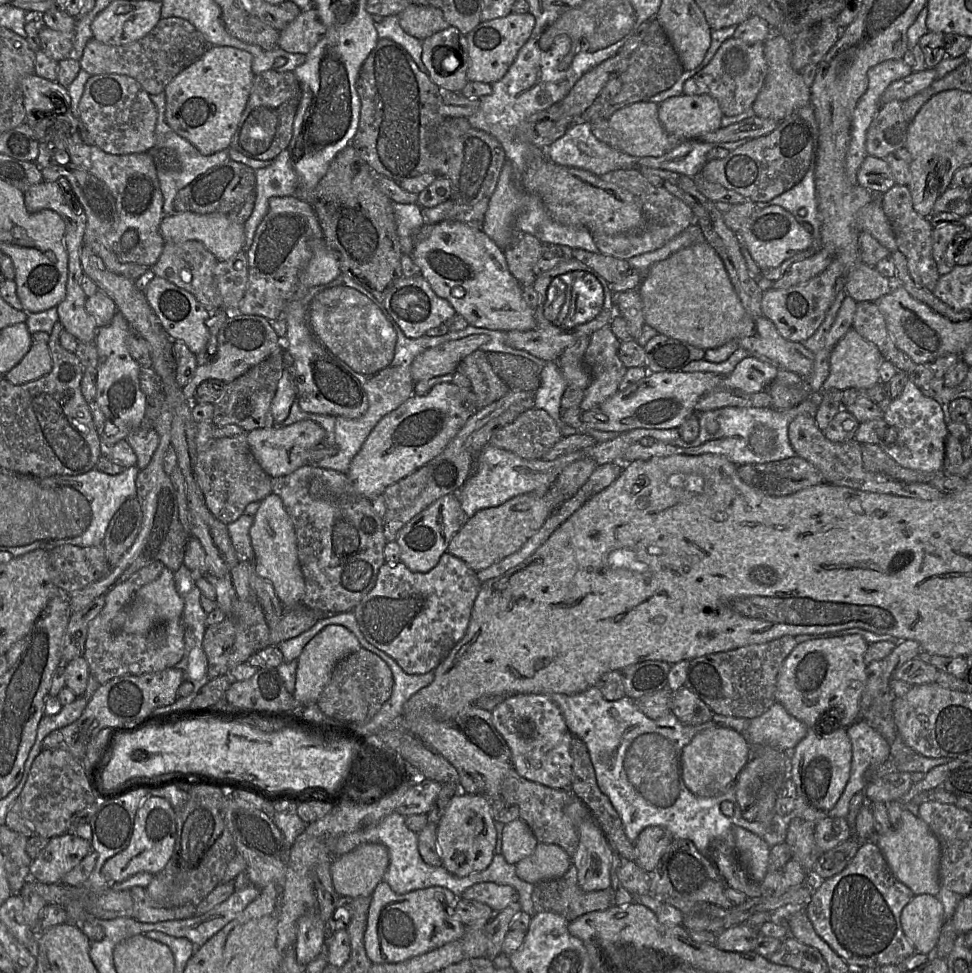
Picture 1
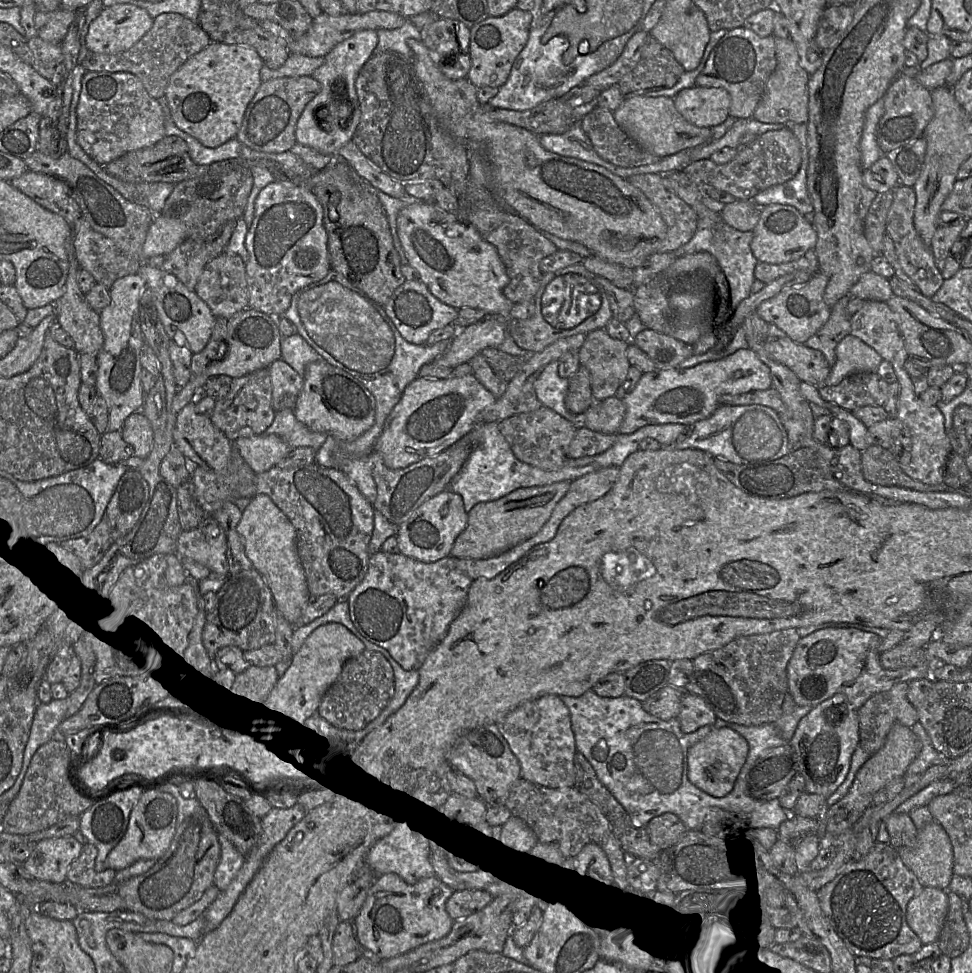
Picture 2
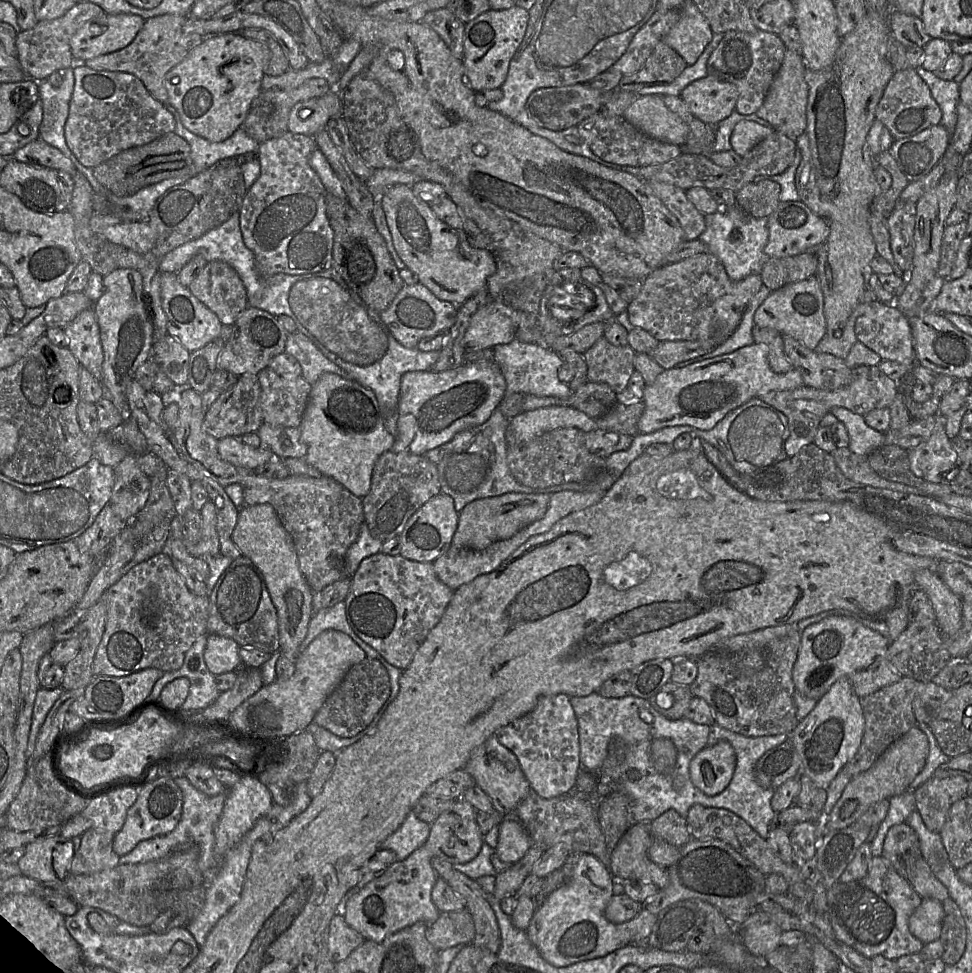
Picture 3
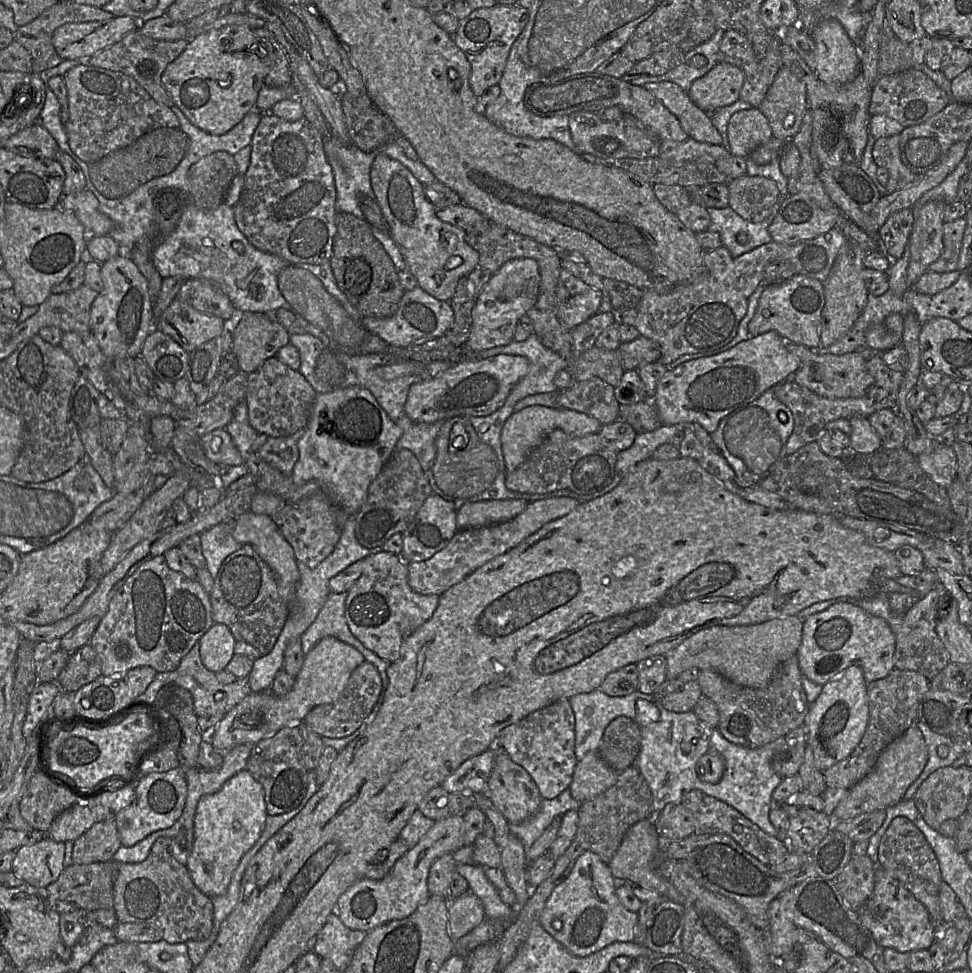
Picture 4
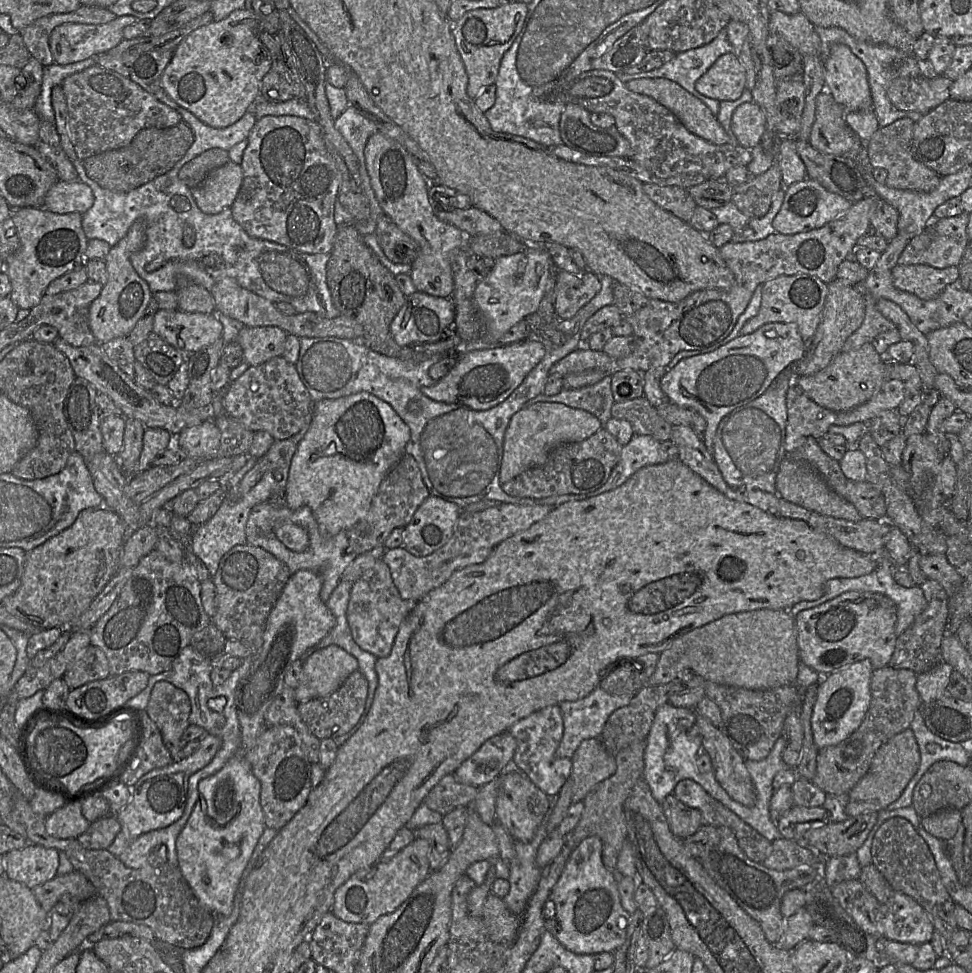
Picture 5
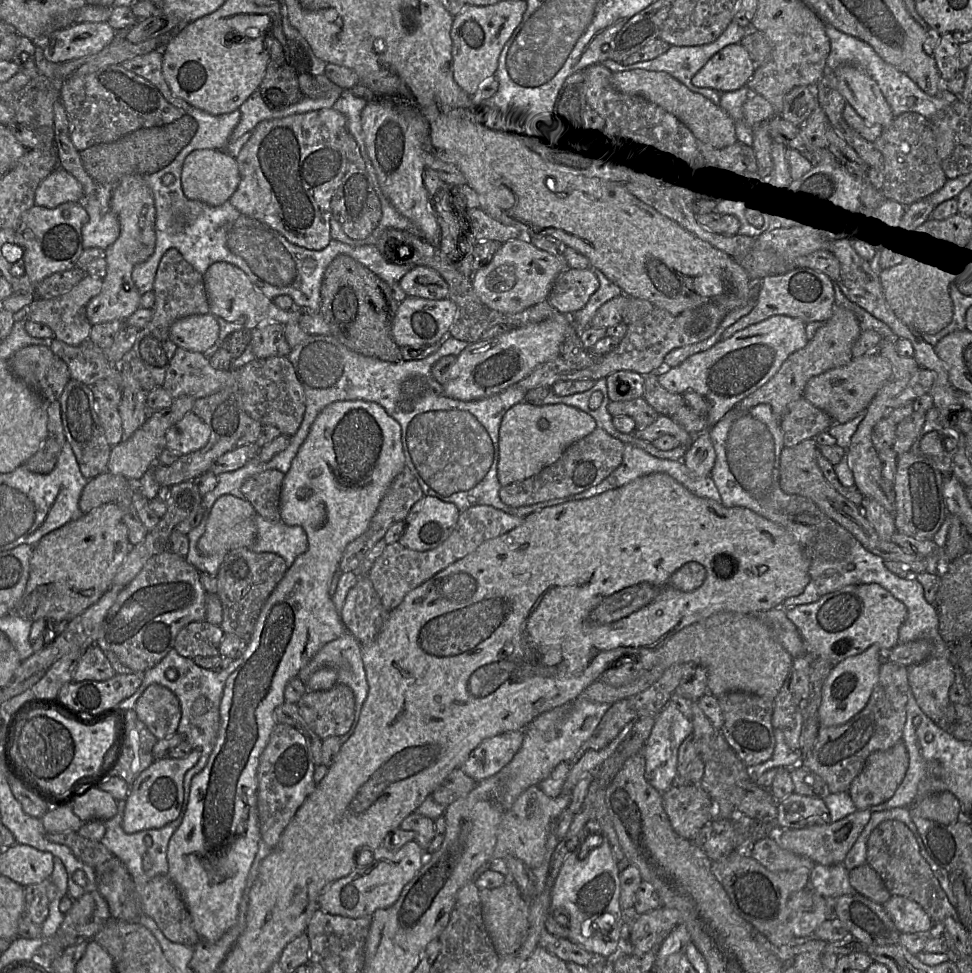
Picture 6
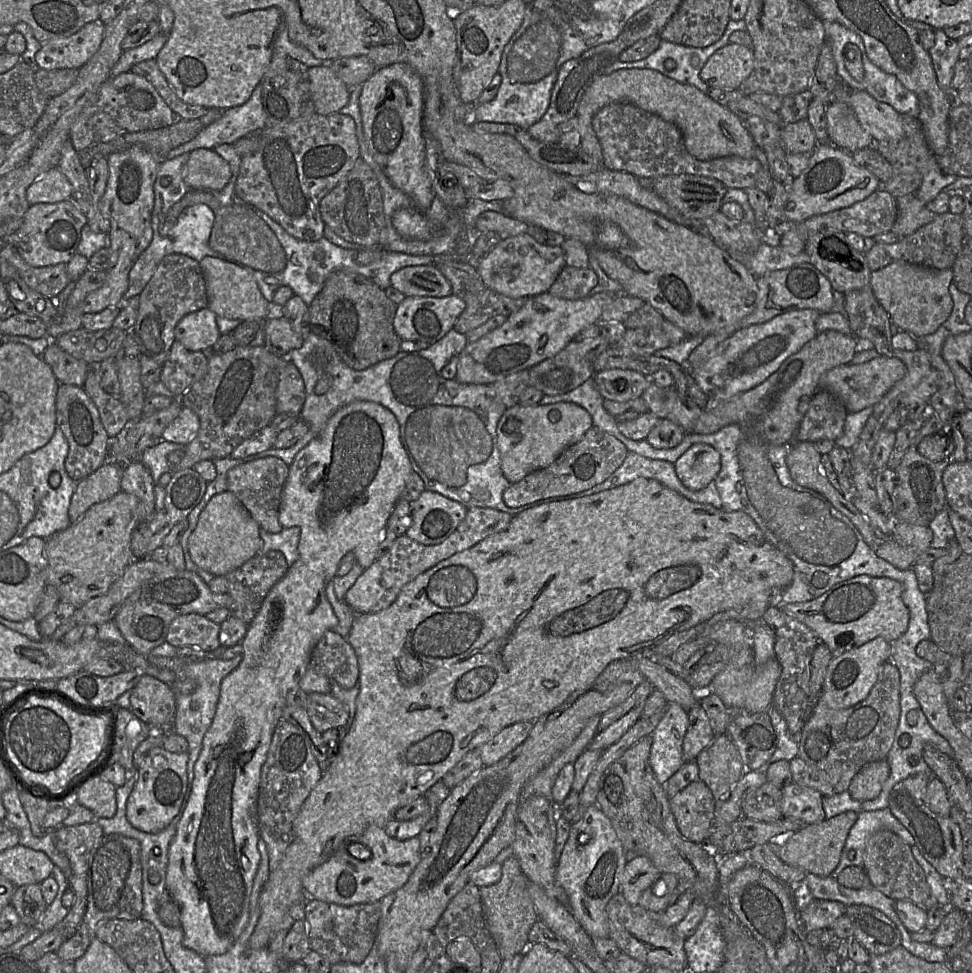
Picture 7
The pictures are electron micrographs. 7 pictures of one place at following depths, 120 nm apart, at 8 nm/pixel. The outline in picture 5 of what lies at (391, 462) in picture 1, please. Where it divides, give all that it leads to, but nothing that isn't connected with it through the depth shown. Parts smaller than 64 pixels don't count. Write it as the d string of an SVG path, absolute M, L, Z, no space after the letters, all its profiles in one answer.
M536 339L462 352L450 372L432 386L422 388L422 393L437 402L460 404L474 410L488 410L508 398L542 360L545 352L543 343Z

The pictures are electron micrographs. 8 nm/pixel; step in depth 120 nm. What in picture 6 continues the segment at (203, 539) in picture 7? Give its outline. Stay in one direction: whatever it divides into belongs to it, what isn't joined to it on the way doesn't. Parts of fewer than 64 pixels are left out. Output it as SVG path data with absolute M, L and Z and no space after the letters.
M222 495L212 506L204 534L197 547L201 554L250 548L257 538L257 513L246 500L233 495Z

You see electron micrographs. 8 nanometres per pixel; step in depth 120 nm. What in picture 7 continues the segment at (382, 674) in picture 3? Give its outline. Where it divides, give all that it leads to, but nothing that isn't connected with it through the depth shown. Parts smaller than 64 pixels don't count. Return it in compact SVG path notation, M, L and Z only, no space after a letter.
M309 693L305 709L312 725L320 733L345 726L348 722L347 707L332 694Z

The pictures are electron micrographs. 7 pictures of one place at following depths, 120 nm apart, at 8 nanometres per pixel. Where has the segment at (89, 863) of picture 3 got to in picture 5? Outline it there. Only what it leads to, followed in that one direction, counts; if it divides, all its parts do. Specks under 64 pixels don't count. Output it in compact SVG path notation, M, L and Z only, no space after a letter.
M110 814L90 823L77 839L88 849L108 849L120 831L121 825L116 814Z

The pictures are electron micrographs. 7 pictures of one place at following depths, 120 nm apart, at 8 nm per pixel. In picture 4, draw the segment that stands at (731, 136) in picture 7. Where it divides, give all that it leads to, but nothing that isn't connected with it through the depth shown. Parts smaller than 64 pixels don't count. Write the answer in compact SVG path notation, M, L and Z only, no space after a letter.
M667 81L646 83L644 88L676 116L682 129L691 138L698 142L722 145L722 136L710 115L700 109L677 84Z

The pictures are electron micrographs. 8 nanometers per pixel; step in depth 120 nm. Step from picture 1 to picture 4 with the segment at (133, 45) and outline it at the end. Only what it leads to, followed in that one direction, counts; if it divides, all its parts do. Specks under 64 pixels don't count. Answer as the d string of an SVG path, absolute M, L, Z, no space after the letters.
M138 29L128 33L114 45L94 54L90 65L122 72L133 77L157 102L173 107L175 104L162 84L162 74L187 47L189 40L157 40L142 34Z

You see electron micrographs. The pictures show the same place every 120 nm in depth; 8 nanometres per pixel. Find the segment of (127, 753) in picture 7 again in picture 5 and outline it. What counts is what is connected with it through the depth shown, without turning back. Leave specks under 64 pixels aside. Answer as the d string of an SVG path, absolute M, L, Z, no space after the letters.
M140 711L143 725L143 739L137 751L136 759L121 777L121 782L133 787L146 773L172 764L174 761L163 742L161 732L145 711Z

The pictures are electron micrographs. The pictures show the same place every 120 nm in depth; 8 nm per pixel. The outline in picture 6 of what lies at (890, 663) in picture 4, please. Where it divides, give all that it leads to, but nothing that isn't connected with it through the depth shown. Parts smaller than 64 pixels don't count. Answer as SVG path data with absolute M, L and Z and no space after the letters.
M876 583L845 586L826 594L816 602L810 604L797 605L787 611L787 617L799 629L799 632L806 644L809 654L813 656L814 659L823 658L832 662L833 664L837 664L848 657L858 655L864 652L867 648L869 648L872 645L878 645L884 652L890 651L898 644L899 629L902 626L903 622L905 621L906 616L907 616L907 609L905 605L902 602L900 602L898 599L896 599L888 590L886 590L884 587Z

